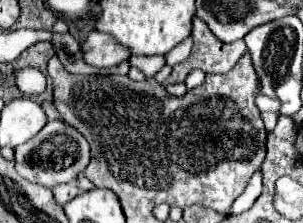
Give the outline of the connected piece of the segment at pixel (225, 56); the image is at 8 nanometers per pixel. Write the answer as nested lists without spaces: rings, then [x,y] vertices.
[[[195,16],[193,18],[193,50],[185,62],[173,66],[173,72],[163,82],[163,86],[183,82],[185,76],[195,68],[207,74],[229,72],[245,52],[247,52],[247,46],[243,40],[225,44],[219,38],[213,38],[213,32],[209,30],[209,26],[205,26],[205,22],[201,22],[201,18]]]

